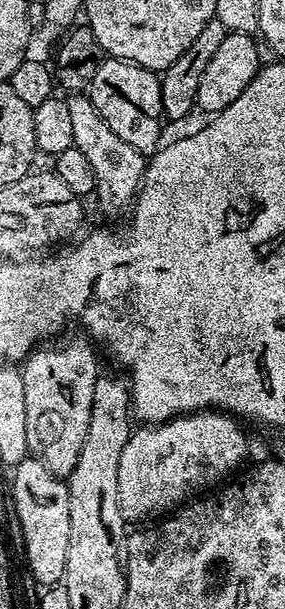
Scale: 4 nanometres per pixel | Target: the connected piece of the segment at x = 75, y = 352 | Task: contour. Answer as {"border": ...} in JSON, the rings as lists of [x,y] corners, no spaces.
{"border":[[[87,337],[72,338],[69,342],[60,342],[57,346],[41,345],[33,349],[23,359],[20,375],[26,388],[26,444],[31,457],[38,459],[43,466],[58,478],[67,479],[78,464],[86,432],[90,428],[90,412],[94,404],[94,384],[98,377],[96,354],[93,343]]]}

